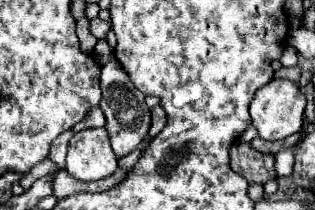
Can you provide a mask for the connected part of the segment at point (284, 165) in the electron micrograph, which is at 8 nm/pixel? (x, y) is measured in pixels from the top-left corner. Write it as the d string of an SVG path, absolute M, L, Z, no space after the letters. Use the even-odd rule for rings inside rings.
M294 148L282 150L276 156L276 174L278 176L290 176L292 174L292 158L294 158Z

